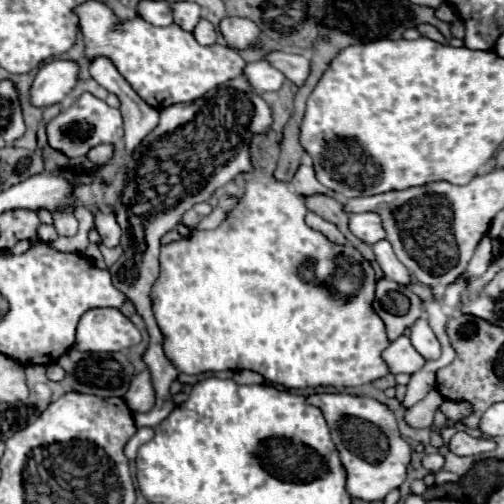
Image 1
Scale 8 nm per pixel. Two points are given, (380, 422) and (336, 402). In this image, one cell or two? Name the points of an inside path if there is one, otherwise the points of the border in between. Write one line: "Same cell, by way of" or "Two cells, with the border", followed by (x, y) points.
Same cell, by way of (377, 420)

